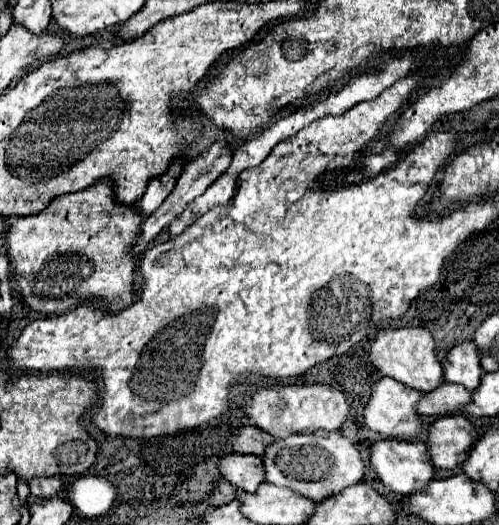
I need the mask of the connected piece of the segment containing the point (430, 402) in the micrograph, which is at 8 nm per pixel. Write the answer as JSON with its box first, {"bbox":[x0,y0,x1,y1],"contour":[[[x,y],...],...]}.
{"bbox":[418,383,470,417],"contour":[[[444,383],[434,393],[426,393],[418,401],[418,413],[428,417],[452,415],[452,411],[462,411],[470,403],[470,391],[456,383]]]}

